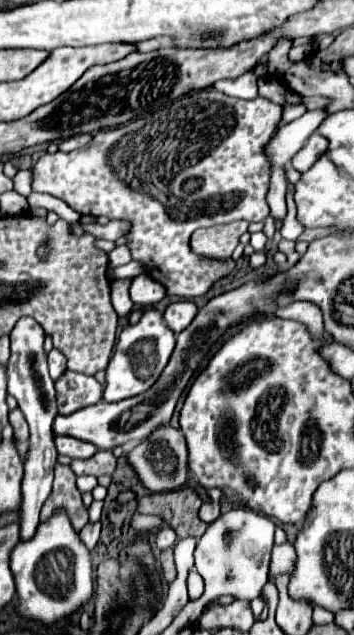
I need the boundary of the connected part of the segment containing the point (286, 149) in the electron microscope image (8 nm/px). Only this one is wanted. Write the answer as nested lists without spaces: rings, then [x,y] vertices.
[[[325,110],[307,111],[297,120],[279,126],[277,132],[267,142],[265,156],[271,164],[271,188],[267,194],[267,202],[271,208],[271,216],[275,220],[285,218],[285,214],[287,214],[287,206],[285,206],[285,196],[287,196],[285,164],[291,162],[291,158],[303,148],[307,138],[323,122],[323,116],[327,116]]]

